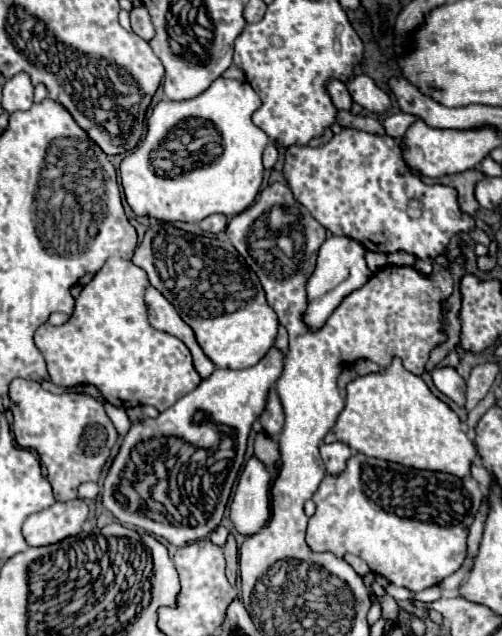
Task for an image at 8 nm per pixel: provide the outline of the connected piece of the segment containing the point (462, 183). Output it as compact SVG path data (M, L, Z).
M468 169L464 173L456 173L456 175L446 175L446 177L430 178L421 176L421 180L428 185L440 184L450 185L458 191L458 203L460 203L460 209L468 215L476 215L478 211L478 205L476 205L476 199L474 199L474 185L476 181L480 181L482 171L476 171L476 169Z

